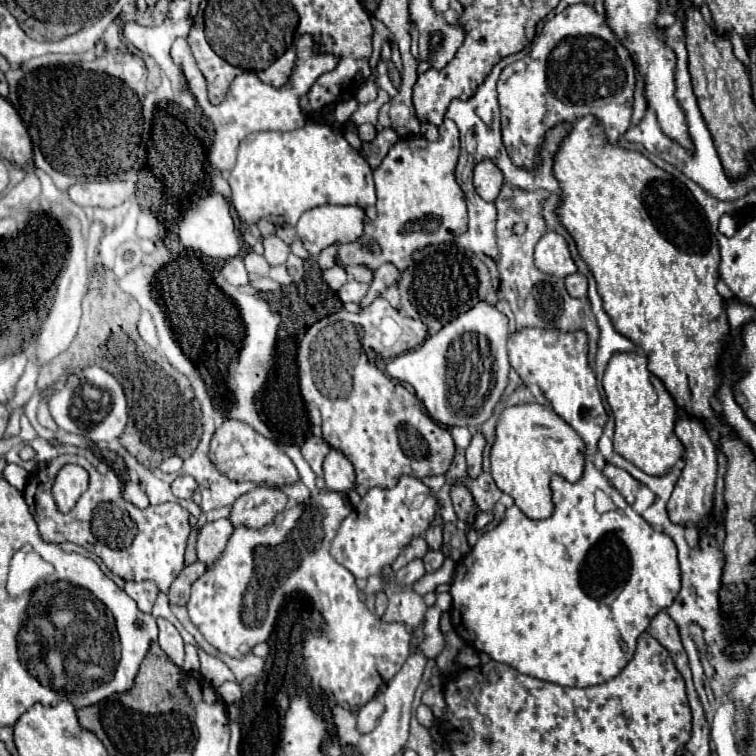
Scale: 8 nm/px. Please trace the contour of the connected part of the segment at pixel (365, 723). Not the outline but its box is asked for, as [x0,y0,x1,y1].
[357,699,383,733]

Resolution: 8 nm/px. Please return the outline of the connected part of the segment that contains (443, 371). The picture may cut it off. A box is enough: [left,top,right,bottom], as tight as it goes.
[385,301,509,427]

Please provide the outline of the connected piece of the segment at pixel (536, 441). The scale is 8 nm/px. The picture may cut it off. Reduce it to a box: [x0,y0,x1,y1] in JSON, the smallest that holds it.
[489,403,585,519]

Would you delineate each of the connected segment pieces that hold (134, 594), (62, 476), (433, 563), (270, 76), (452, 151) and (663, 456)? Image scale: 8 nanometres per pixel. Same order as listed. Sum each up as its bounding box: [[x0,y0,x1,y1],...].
[[125,581,159,613],[52,465,87,511],[423,551,445,573],[259,47,297,87],[339,117,467,271],[603,353,683,475]]

